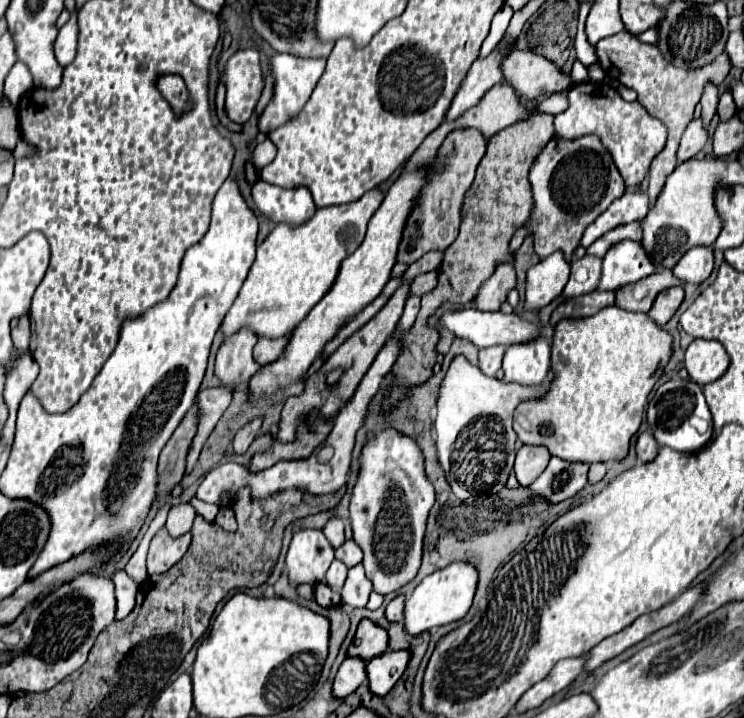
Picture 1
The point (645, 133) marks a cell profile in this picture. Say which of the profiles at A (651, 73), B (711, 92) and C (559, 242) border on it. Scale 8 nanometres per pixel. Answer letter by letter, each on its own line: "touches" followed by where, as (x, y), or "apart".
A: touches (665, 128)
B: apart
C: touches (603, 146)

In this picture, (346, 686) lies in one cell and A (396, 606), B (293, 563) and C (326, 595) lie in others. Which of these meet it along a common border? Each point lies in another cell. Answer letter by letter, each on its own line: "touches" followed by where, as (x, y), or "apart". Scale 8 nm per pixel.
A: apart
B: apart
C: apart

